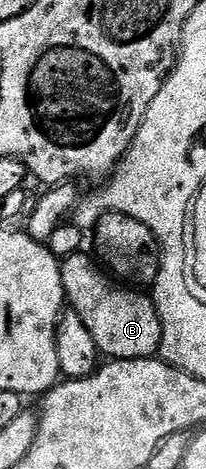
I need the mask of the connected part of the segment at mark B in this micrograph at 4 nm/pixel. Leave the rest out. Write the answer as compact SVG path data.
M81 251L60 261L62 287L71 312L79 315L82 323L86 323L90 335L94 335L94 343L98 343L105 358L114 361L155 358L162 343L162 323L160 310L152 302L151 296L144 294L143 297L140 294L143 292L117 283L86 254Z

